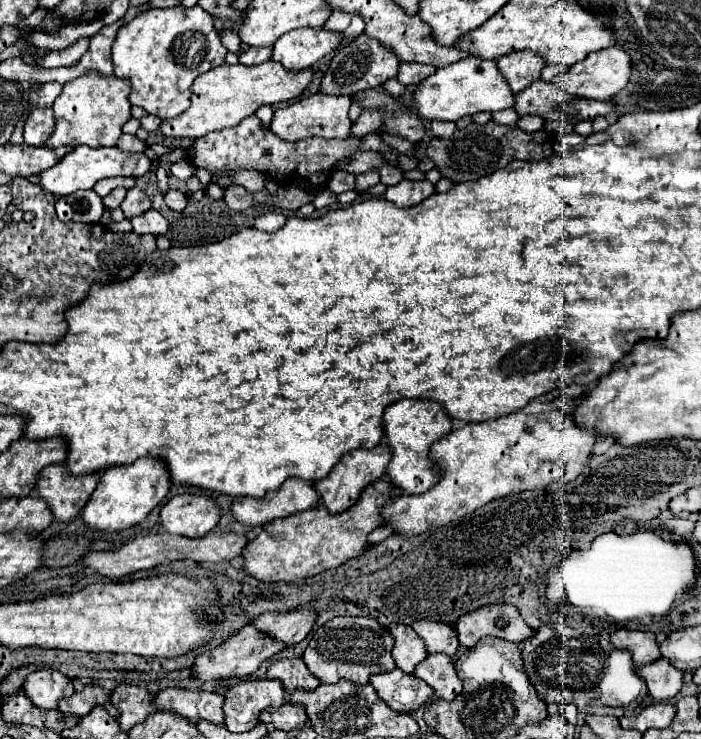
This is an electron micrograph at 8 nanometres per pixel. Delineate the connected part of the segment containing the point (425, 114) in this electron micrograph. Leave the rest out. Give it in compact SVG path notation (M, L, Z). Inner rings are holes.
M465 57L457 63L437 69L431 77L425 77L413 91L411 111L423 121L459 121L465 115L479 111L501 111L513 107L513 93L497 69L495 61Z

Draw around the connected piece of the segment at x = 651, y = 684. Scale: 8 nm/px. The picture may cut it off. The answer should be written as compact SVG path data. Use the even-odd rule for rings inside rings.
M663 657L649 665L637 667L635 671L639 673L639 677L645 679L645 683L649 687L649 695L655 701L671 701L681 691L683 671L669 665L669 661Z

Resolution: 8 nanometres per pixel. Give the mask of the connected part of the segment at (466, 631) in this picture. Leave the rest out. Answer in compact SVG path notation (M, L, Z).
M485 605L459 617L455 625L459 643L467 649L475 647L481 637L493 635L505 641L521 643L533 635L513 605Z

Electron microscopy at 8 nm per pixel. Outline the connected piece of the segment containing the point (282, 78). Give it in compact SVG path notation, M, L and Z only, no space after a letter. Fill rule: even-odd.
M265 61L255 67L245 65L219 65L195 79L195 85L191 87L191 107L183 111L179 117L161 121L159 131L165 137L203 137L211 131L229 129L239 125L245 117L253 115L261 105L265 103L279 103L293 97L299 97L303 89L311 83L313 71L305 69L299 73L289 73L281 63Z

